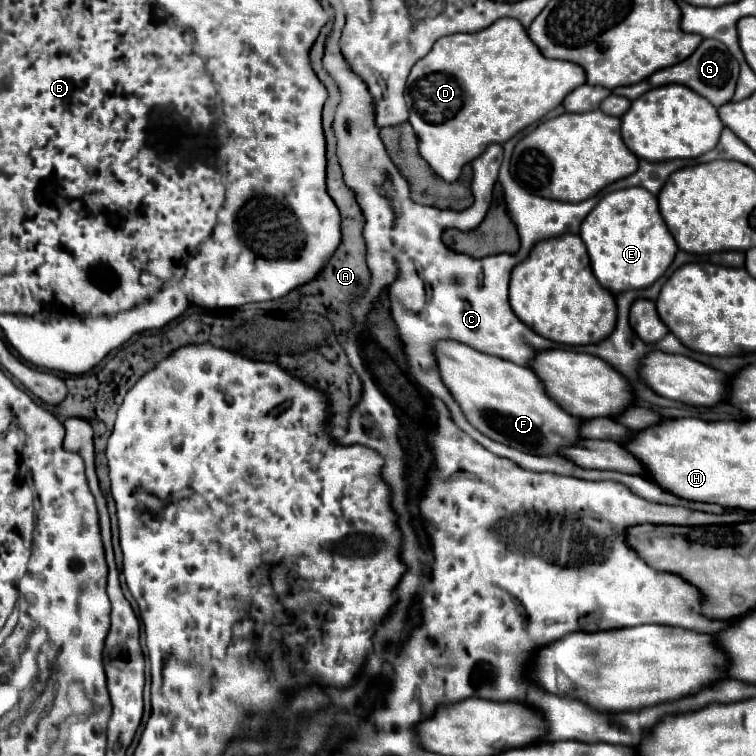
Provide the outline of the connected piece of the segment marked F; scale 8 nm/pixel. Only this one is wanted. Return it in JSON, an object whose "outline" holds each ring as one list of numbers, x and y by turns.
{"outline":[[438,340,432,354,444,386,462,408,466,420,488,438,540,456,552,456,578,440,582,420,558,408,544,394,540,380,530,368,478,352,456,340]]}

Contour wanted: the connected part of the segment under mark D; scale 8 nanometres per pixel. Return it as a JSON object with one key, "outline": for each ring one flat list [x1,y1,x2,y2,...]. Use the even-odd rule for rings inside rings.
{"outline":[[498,18,492,26,480,32,440,38,434,48,414,64,406,84,406,104,410,112,408,122,418,136,422,158,440,178,454,182,460,176,462,166,480,156,488,144,508,142,516,132,538,122,542,116,562,104,566,94,584,82,584,68,566,60,544,58,516,18]]}

